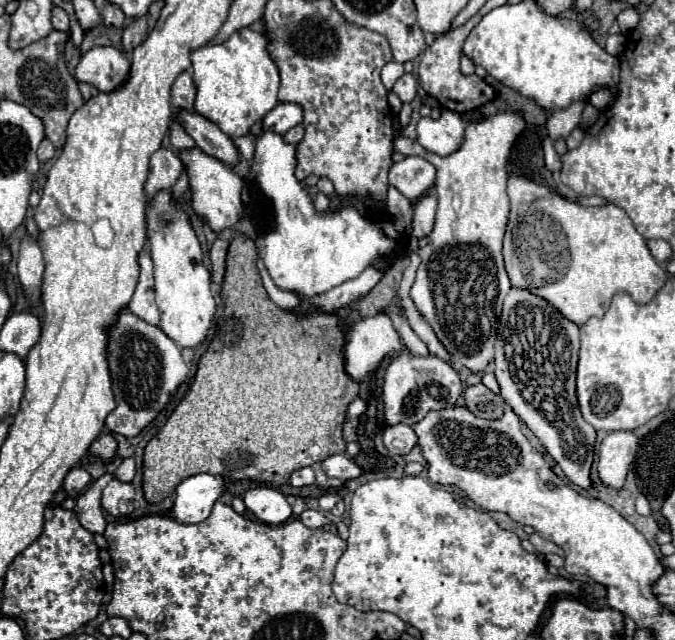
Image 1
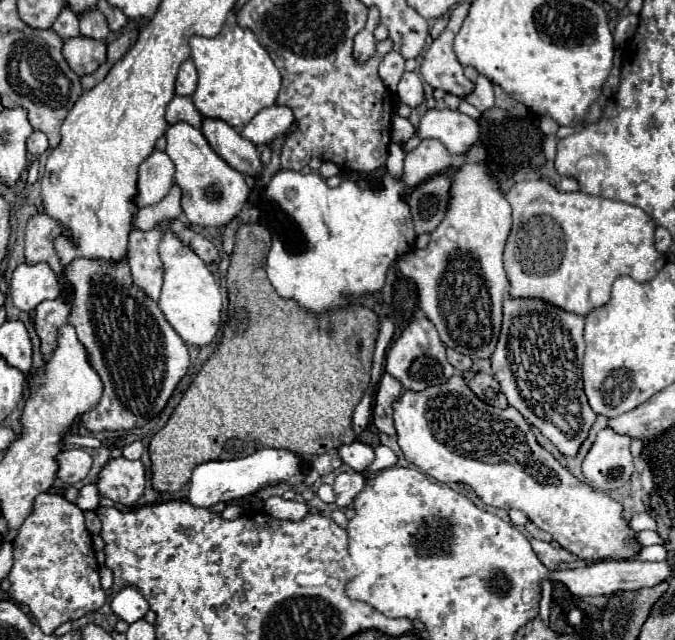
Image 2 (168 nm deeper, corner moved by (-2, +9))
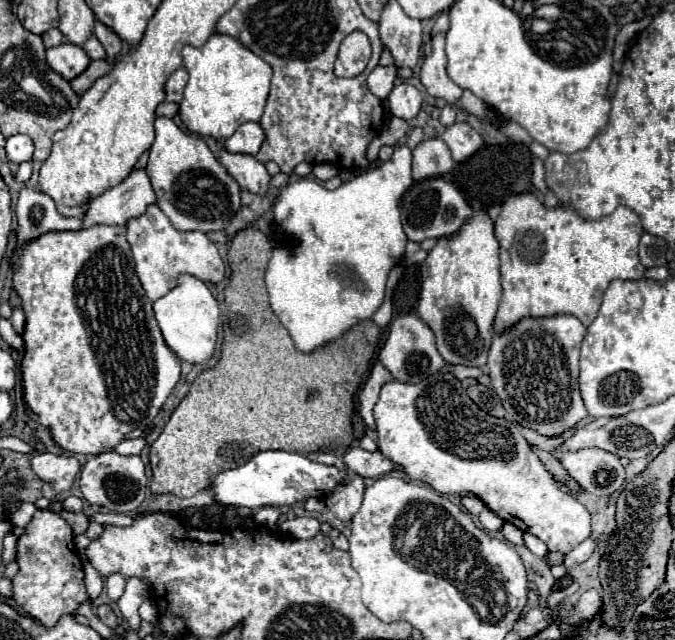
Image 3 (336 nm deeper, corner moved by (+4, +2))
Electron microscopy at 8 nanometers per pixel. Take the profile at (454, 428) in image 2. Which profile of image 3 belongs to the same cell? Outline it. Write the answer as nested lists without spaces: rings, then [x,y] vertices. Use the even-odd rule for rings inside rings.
[[[441,370],[431,374],[427,380],[417,384],[391,380],[383,384],[379,400],[373,408],[375,426],[377,426],[377,444],[379,450],[395,460],[407,476],[413,480],[425,482],[441,494],[459,494],[471,492],[481,498],[497,516],[515,524],[523,532],[535,534],[543,540],[549,552],[569,552],[579,542],[589,538],[591,518],[583,504],[579,504],[569,492],[565,492],[557,480],[545,470],[537,454],[531,450],[527,440],[521,436],[517,426],[505,418],[493,418],[483,412],[463,390],[461,382],[449,372]]]

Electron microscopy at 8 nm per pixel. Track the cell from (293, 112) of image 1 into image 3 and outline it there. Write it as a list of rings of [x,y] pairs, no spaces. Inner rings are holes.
[[[257,122],[241,124],[231,138],[225,140],[225,148],[235,154],[251,154],[255,156],[265,140],[265,132]]]

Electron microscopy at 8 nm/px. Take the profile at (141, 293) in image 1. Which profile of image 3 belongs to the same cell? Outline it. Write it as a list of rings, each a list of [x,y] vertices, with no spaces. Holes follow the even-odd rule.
[[[147,206],[145,214],[127,220],[127,242],[131,244],[137,276],[151,300],[161,298],[177,286],[179,274],[191,274],[203,282],[221,282],[225,278],[225,264],[219,256],[217,246],[207,238],[205,232],[181,232],[175,230],[167,216],[157,206]]]

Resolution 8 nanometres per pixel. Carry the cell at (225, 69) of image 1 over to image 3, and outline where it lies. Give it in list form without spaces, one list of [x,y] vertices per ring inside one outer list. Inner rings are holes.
[[[215,32],[201,48],[183,48],[183,66],[189,72],[189,82],[179,104],[179,116],[189,132],[227,140],[241,124],[259,122],[269,96],[271,66],[239,44],[239,40]]]

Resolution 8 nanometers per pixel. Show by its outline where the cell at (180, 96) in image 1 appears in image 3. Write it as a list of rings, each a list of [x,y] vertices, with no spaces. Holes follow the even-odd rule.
[[[185,68],[175,70],[175,72],[167,78],[167,82],[165,82],[165,100],[167,100],[167,102],[179,104],[179,102],[183,100],[183,90],[185,90],[185,86],[187,86],[187,78],[189,78],[189,74],[187,74]]]

